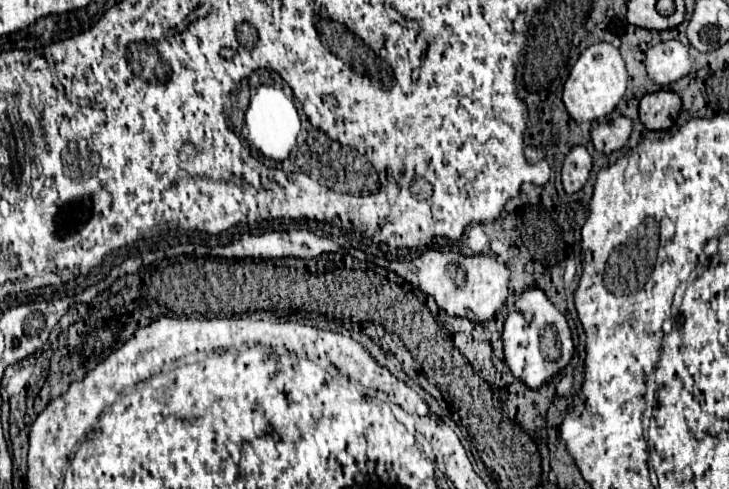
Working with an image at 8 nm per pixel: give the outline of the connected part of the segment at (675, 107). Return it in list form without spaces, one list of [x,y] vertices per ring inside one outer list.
[[[658,91],[644,95],[644,99],[640,101],[640,121],[646,125],[646,129],[666,131],[678,119],[680,107],[682,101],[672,91]]]

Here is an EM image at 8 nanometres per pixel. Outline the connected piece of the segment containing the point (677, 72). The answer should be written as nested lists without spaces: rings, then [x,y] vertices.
[[[680,41],[658,43],[646,53],[645,66],[648,77],[656,85],[666,87],[670,83],[676,83],[690,73],[688,47],[684,47]]]

